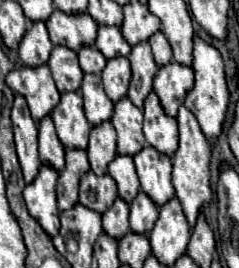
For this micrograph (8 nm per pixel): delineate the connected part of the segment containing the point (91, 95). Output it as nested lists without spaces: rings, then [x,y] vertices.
[[[84,74],[82,86],[80,86],[82,98],[84,98],[84,110],[90,124],[100,124],[104,120],[110,120],[114,102],[106,96],[102,88],[100,74]]]

